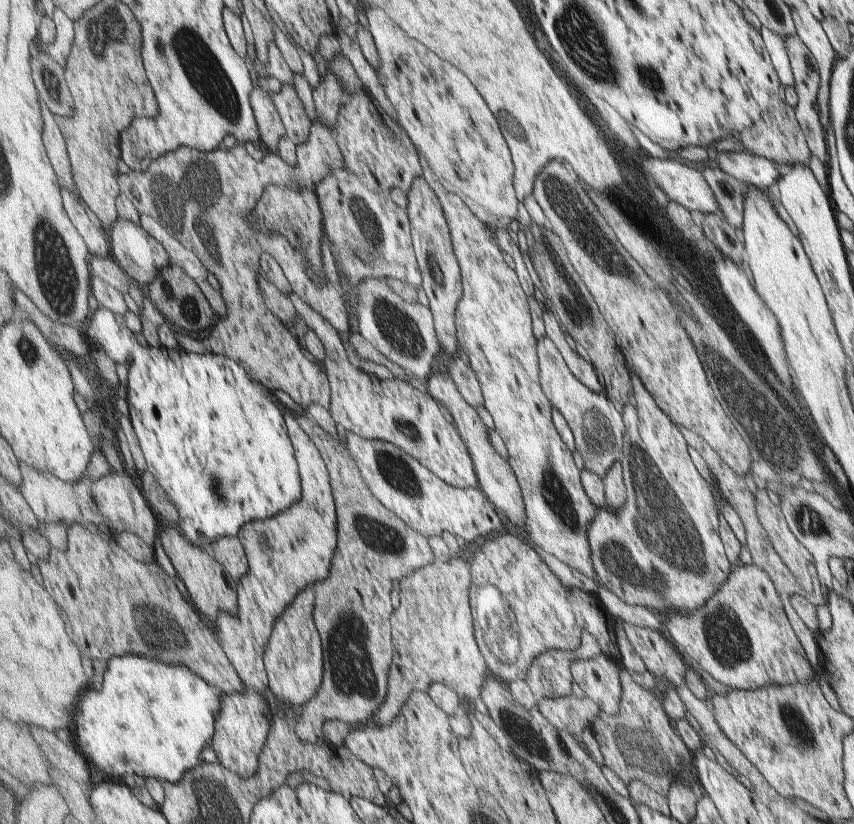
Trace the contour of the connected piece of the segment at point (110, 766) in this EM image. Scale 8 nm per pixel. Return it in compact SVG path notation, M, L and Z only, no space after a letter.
M139 654L111 658L106 665L102 688L89 690L77 710L75 745L97 769L111 778L132 774L138 781L157 778L161 782L181 782L189 770L200 764L201 752L214 743L217 716L221 714L222 693L189 666L167 664Z

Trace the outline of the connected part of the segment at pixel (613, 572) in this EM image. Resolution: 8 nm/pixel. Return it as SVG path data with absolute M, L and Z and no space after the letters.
M629 370L632 396L635 406L623 405L621 420L624 432L631 441L628 453L631 477L637 493L629 502L631 492L627 490L627 512L616 514L616 510L598 510L597 517L589 524L589 545L593 546L593 570L597 570L597 583L602 584L619 600L629 605L640 605L659 612L669 606L677 611L691 611L704 606L721 584L733 573L731 562L725 557L725 548L718 536L717 508L709 485L693 466L683 436L679 434L665 414L653 403L639 378Z

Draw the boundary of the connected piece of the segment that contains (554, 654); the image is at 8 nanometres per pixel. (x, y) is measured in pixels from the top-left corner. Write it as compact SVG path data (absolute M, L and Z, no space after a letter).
M586 631L577 650L549 650L541 654L533 664L526 682L539 700L570 696L574 682L571 664L575 660L588 660L602 654L601 649L594 636Z

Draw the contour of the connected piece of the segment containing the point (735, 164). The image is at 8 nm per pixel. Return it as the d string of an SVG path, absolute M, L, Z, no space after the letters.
M723 151L714 163L729 176L759 191L766 191L780 173L775 162L746 151Z

